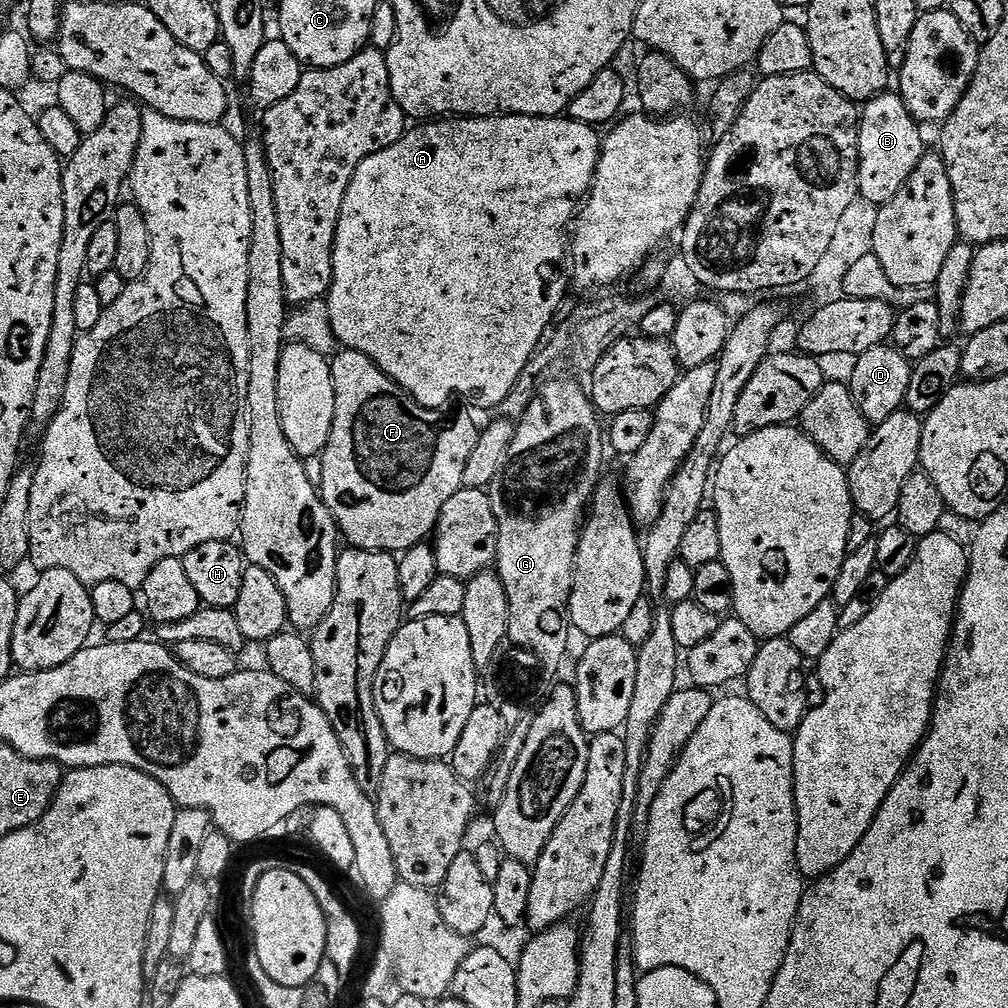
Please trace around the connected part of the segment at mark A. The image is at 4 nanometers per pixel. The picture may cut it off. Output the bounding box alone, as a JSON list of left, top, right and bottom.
[326,116,602,410]

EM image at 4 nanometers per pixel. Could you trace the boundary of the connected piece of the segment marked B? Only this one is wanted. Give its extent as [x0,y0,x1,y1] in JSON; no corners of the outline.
[859,90,926,206]

